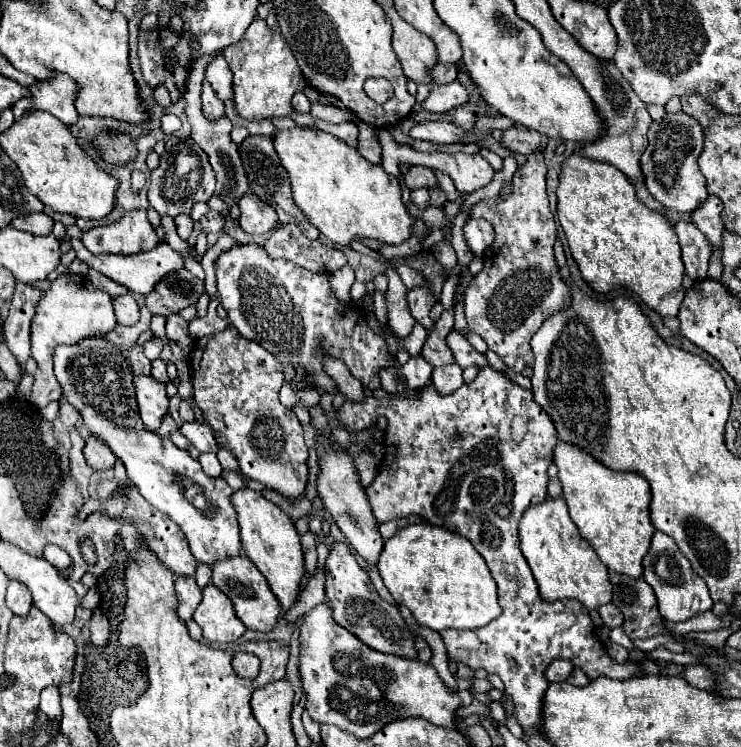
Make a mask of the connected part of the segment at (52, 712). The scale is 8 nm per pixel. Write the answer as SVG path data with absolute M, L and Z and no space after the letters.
M48 686L42 690L42 700L40 700L40 712L48 716L48 720L58 728L62 720L62 706L60 706L60 692L56 686Z

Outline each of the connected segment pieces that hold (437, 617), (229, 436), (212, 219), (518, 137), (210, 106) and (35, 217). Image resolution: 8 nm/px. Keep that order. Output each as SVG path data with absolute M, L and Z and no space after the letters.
M424 522L424 524L414 524L398 530L392 538L384 542L384 550L376 566L392 598L404 604L422 626L428 626L436 632L446 628L456 628L456 630L482 628L502 614L502 608L496 598L496 582L486 562L464 536L450 532L446 528Z
M228 326L222 332L214 332L196 340L196 348L190 354L190 368L192 368L192 388L194 388L194 402L202 410L206 424L214 430L216 440L222 448L230 450L240 464L240 472L280 492L284 498L300 498L304 494L308 482L308 448L304 442L304 430L296 418L296 414L282 406L278 400L278 392L284 384L284 370L282 364L254 340L246 340L234 332L234 326Z
M210 210L206 216L202 216L200 224L202 224L202 230L206 234L220 232L224 228L224 214L222 212L216 212L216 210Z
M508 128L504 132L504 138L500 140L500 144L504 148L508 148L510 152L518 152L518 154L534 154L534 152L544 152L548 138L542 136L540 132L534 130L520 130L520 128Z
M208 80L202 82L202 112L206 112L206 116L210 116L210 120L216 120L218 116L224 114L224 104L222 104L222 100L216 98L216 92L212 90Z
M36 212L36 214L28 214L28 216L16 216L10 222L10 226L18 228L18 230L24 230L24 232L30 232L30 234L46 236L46 234L52 232L54 220L44 212Z

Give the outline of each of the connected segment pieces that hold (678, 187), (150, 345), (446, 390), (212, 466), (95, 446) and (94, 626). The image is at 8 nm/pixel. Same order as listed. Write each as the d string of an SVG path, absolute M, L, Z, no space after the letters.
M684 112L666 114L660 122L654 122L648 130L648 146L640 160L640 170L644 174L644 184L652 198L656 198L666 210L674 212L694 212L708 198L702 174L698 172L696 160L698 152L702 152L704 132L702 126L696 124L692 116Z
M152 336L146 344L144 344L144 354L146 354L146 358L150 358L150 360L156 360L156 358L160 358L160 352L162 352L162 340L158 338L158 336Z
M440 366L432 372L432 384L438 394L452 394L462 386L462 376L448 374L448 366Z
M200 454L200 456L198 456L198 462L202 464L202 468L204 468L204 472L206 472L208 476L212 476L212 478L218 478L218 476L220 476L222 466L220 466L216 454Z
M92 434L86 438L84 454L86 454L88 464L90 464L96 472L104 472L104 470L112 468L114 462L116 462L116 456L114 456L112 450L108 448L108 444L106 444L104 440L92 436Z
M100 610L92 612L92 624L90 624L90 632L92 632L92 644L102 648L108 644L110 636L110 624L108 620L104 620Z

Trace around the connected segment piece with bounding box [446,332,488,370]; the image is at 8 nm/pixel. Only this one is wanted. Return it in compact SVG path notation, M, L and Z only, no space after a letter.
M450 332L446 336L446 344L448 348L452 350L454 354L454 360L460 368L466 368L466 366L476 366L476 368L486 368L488 366L488 360L484 354L480 354L476 348L472 348L468 344L468 340L464 336L460 336L458 332Z

